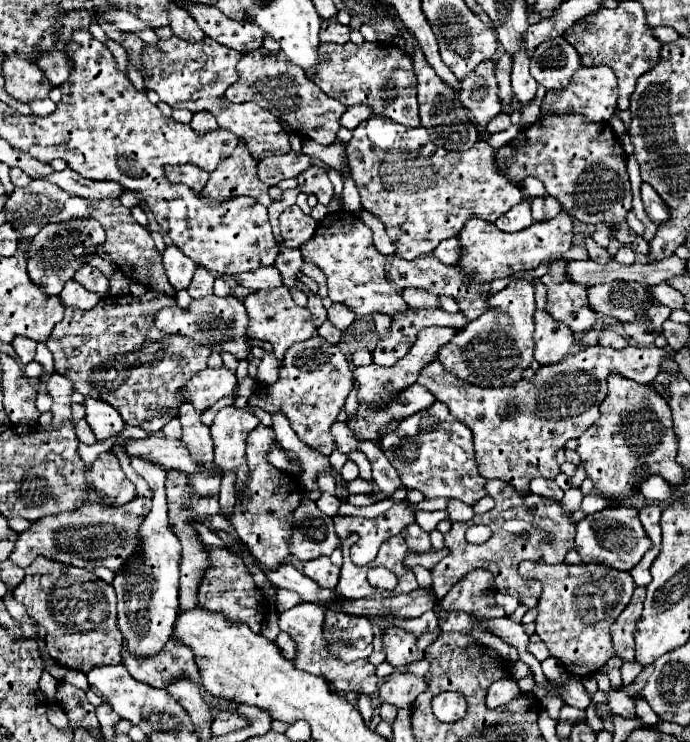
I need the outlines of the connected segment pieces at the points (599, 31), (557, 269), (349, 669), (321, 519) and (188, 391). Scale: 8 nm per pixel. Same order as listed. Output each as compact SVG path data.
M620 1L616 9L604 9L588 19L580 19L566 33L564 39L578 51L584 67L608 65L618 79L618 103L620 111L628 109L628 99L634 91L634 85L640 75L648 73L660 61L662 43L654 37L650 25L646 23L644 7L636 1Z
M556 261L552 263L548 275L544 275L540 281L548 287L548 305L546 305L546 311L556 319L556 321L562 321L566 323L574 333L584 333L588 331L594 323L596 323L596 313L588 307L588 297L584 295L584 287L568 281L568 277L564 275L564 267L566 267L566 261Z
M300 603L284 613L280 613L280 629L286 631L294 641L296 641L296 657L294 657L294 665L300 671L312 673L312 675L320 675L326 681L330 681L336 689L348 693L366 693L366 695L374 695L378 693L378 683L380 679L376 677L376 667L364 659L364 661L350 661L344 663L340 659L336 659L330 649L328 649L328 641L324 639L322 631L324 631L324 613L326 609L316 605L316 603Z
M304 497L294 511L290 553L300 561L310 561L320 555L330 555L338 545L340 539L334 533L332 517L324 515L312 499Z
M220 367L220 369L202 369L198 371L182 391L182 395L196 407L196 409L208 409L218 399L230 395L236 387L236 373Z

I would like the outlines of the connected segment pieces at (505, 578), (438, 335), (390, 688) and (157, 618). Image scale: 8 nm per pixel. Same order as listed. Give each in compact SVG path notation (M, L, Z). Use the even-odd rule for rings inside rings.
M492 479L486 485L486 491L492 499L496 499L496 507L484 515L476 515L466 523L454 523L452 529L444 535L444 547L450 551L446 559L442 559L432 569L434 579L434 595L436 599L444 599L452 585L456 585L462 577L466 577L474 569L486 569L494 575L496 587L500 593L514 595L522 599L518 565L524 559L538 563L564 563L566 553L574 549L576 523L570 519L570 511L566 511L558 501L544 499L540 495L520 497L508 483L500 479ZM470 525L488 525L492 529L492 537L484 545L472 545L464 539L464 533Z
M426 327L424 331L420 331L420 339L416 339L416 343L412 345L412 351L408 351L408 355L404 359L400 359L396 365L392 365L392 367L380 367L380 365L372 363L372 365L366 365L366 367L356 367L354 369L354 379L360 383L358 401L360 403L368 403L368 405L392 401L404 387L408 387L408 385L412 385L412 383L418 381L420 371L428 363L432 363L434 359L438 359L440 347L446 345L452 337L454 337L454 329L448 329L448 327Z
M392 673L380 687L380 699L396 707L410 707L418 693L426 689L426 681L410 673Z
M142 457L130 459L132 469L148 481L154 491L152 511L140 527L142 553L132 559L132 563L120 571L112 583L118 595L118 625L124 635L124 645L138 655L138 659L156 655L174 631L174 621L178 615L178 585L180 585L180 557L182 547L174 533L168 529L168 501L164 491L166 469L162 465L144 461Z

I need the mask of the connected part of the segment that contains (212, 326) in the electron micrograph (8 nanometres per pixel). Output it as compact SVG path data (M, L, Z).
M208 295L204 299L194 301L188 311L182 311L180 307L168 307L168 309L164 309L156 315L156 327L160 327L160 331L180 333L184 337L192 337L192 339L204 343L206 347L218 349L218 353L230 351L238 359L250 355L250 349L246 345L248 343L248 337L246 337L246 327L248 327L246 307L244 307L242 301L238 301L232 295L222 297L222 299L216 297L216 295Z

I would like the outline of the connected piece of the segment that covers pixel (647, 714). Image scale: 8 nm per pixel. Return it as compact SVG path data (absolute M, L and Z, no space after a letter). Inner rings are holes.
M635 700L635 709L636 716L645 725L655 725L660 720L645 700Z

